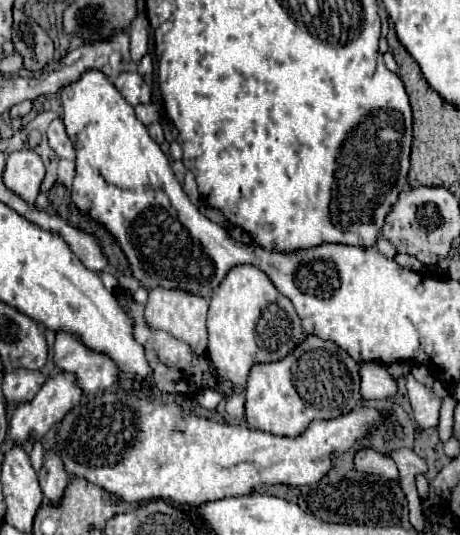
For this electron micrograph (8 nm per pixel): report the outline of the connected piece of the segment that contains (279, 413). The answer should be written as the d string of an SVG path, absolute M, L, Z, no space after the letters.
M306 336L296 352L288 358L274 364L256 364L250 370L248 386L246 386L246 420L250 428L270 432L276 436L300 436L308 424L316 418L338 418L348 414L362 398L360 398L360 380L358 380L360 364L354 362L346 352L338 350L336 344L324 342L318 336Z

